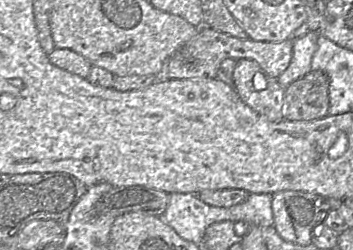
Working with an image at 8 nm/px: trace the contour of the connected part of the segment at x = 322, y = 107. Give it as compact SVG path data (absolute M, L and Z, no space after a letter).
M311 70L285 88L283 119L311 121L329 112L329 77L320 70Z

